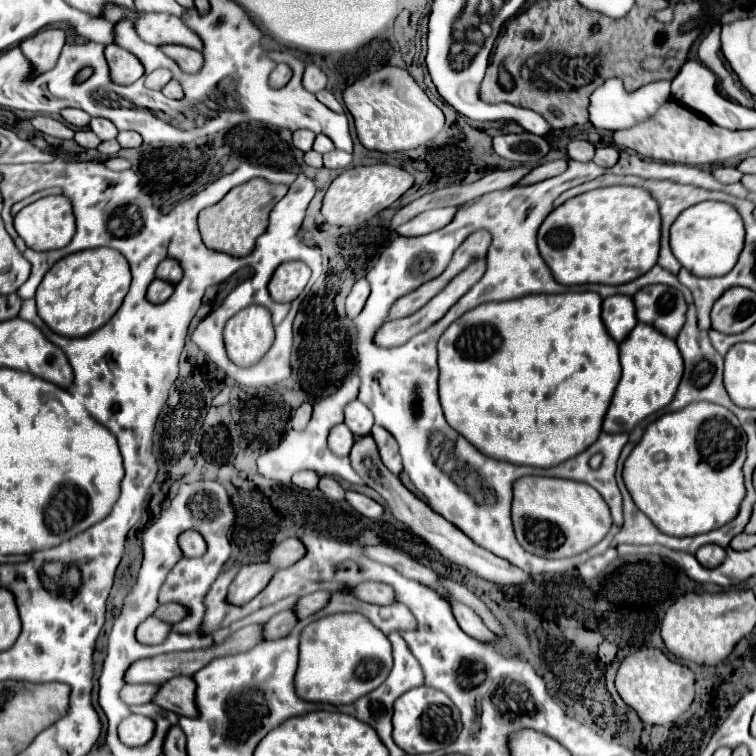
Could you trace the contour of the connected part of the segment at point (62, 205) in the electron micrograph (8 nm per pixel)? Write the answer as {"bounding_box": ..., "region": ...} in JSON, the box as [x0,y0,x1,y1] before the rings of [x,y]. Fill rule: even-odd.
{"bounding_box":[14,195,76,251],"region":[[[52,195],[24,207],[14,225],[24,243],[34,251],[66,247],[76,231],[72,205],[64,195]]]}

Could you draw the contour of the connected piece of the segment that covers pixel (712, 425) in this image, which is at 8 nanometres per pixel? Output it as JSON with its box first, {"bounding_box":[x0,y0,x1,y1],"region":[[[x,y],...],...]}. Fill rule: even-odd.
{"bounding_box":[624,403,746,537],"region":[[[690,403],[688,407],[666,413],[648,425],[642,441],[634,447],[624,463],[624,483],[634,497],[636,507],[650,517],[650,521],[668,535],[694,537],[714,531],[730,523],[744,501],[742,465],[746,459],[746,435],[732,411],[714,403]]]}

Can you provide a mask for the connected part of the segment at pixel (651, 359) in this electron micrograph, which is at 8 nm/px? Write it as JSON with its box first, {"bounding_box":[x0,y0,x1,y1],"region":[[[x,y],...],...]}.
{"bounding_box":[602,323,684,433],"region":[[[638,323],[628,339],[620,343],[620,363],[622,379],[604,419],[602,429],[606,433],[630,433],[642,419],[666,407],[678,389],[680,375],[684,373],[684,361],[676,341],[660,335],[660,331],[644,323]]]}

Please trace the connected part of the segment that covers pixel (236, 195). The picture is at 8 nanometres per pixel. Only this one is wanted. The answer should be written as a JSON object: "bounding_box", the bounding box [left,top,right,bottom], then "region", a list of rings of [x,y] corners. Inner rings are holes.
{"bounding_box":[198,179,288,257],"region":[[[250,179],[248,183],[234,187],[220,203],[200,211],[198,227],[202,233],[204,245],[208,249],[214,249],[218,253],[226,253],[232,257],[250,255],[258,235],[262,235],[268,229],[268,215],[274,203],[278,203],[286,195],[286,191],[288,191],[286,185],[274,185],[264,179]]]}

